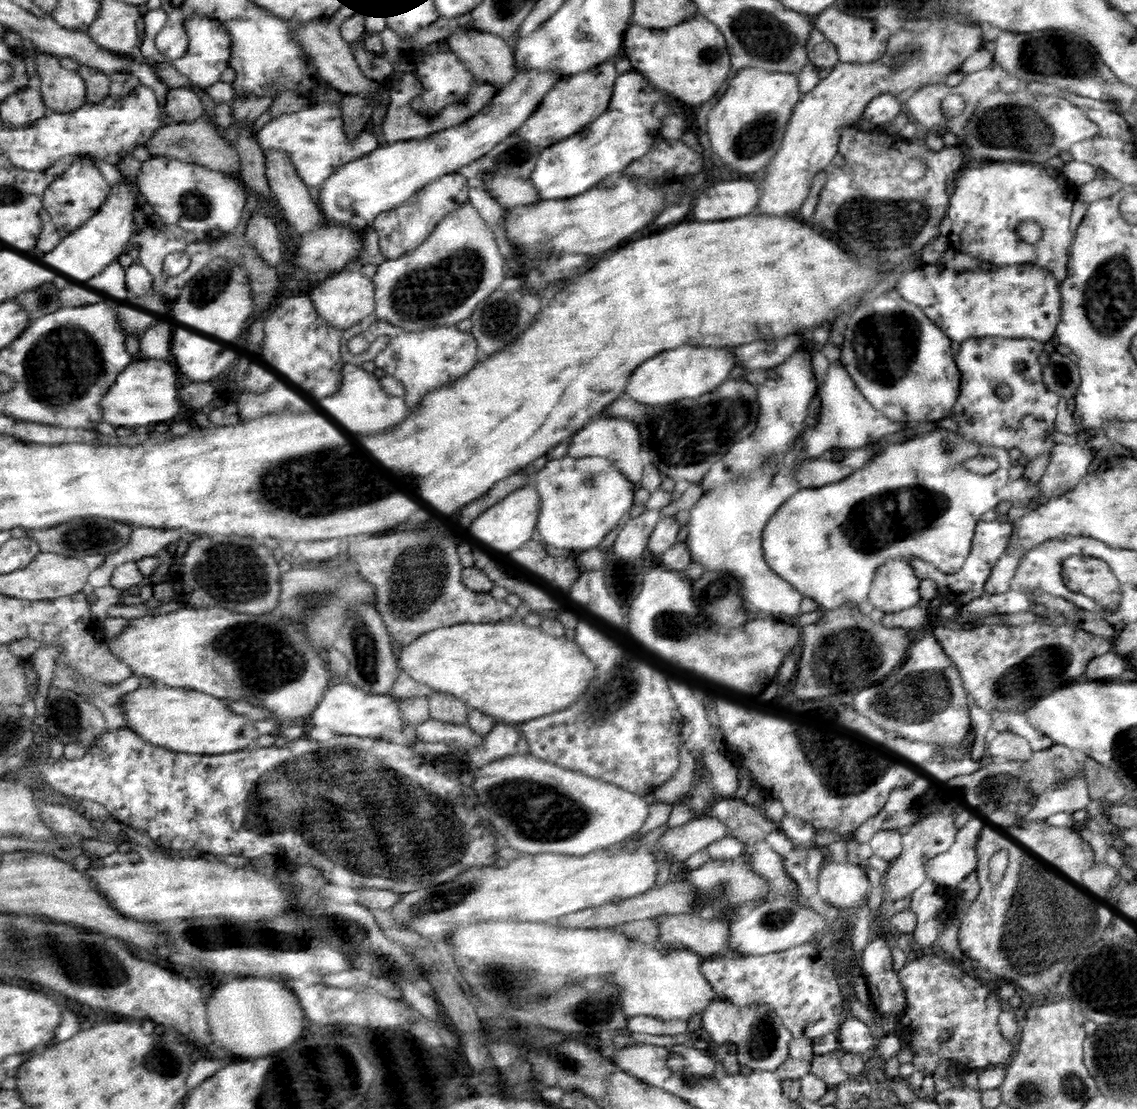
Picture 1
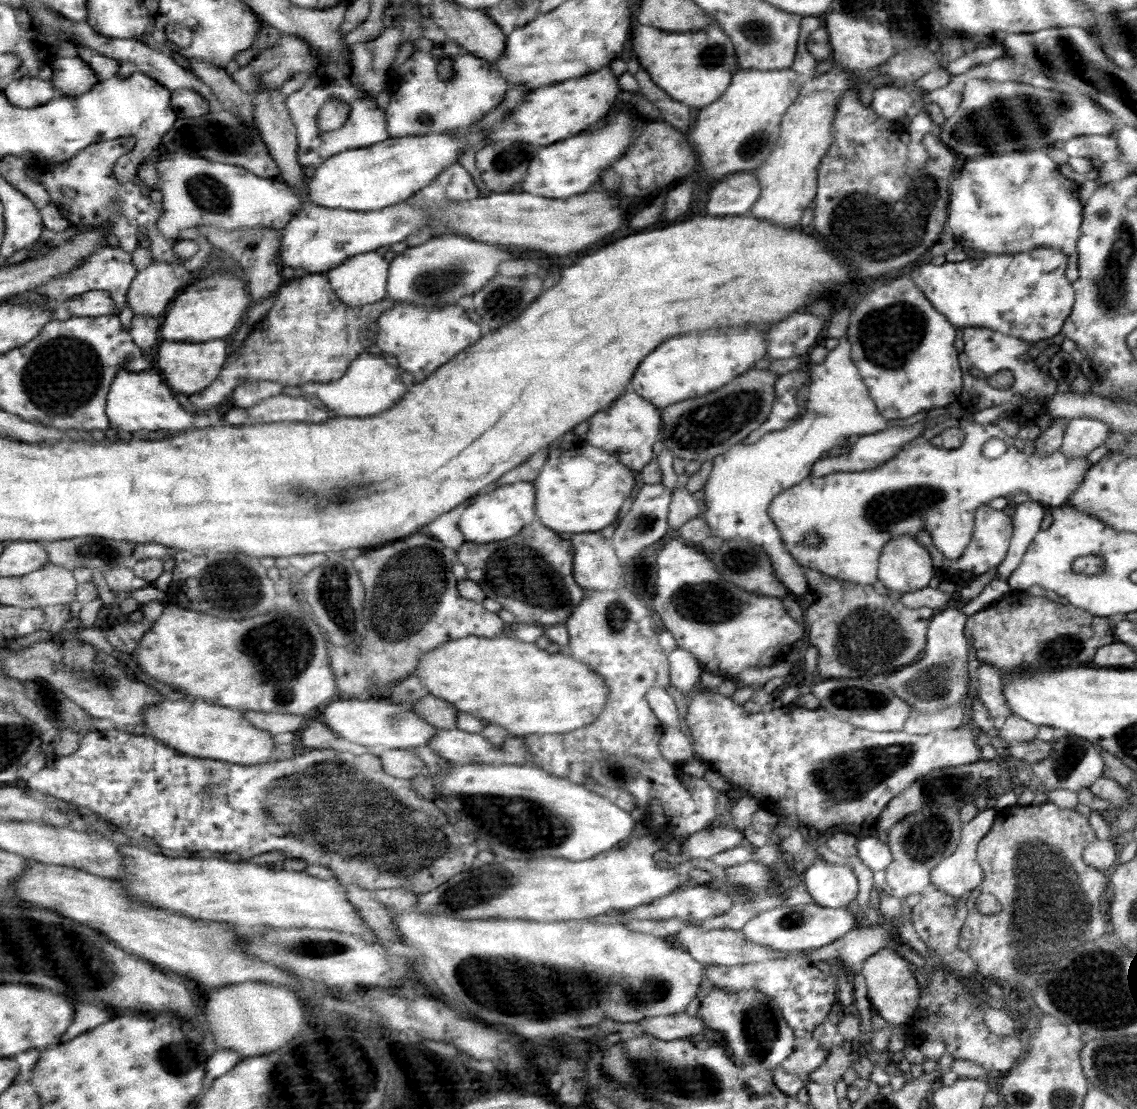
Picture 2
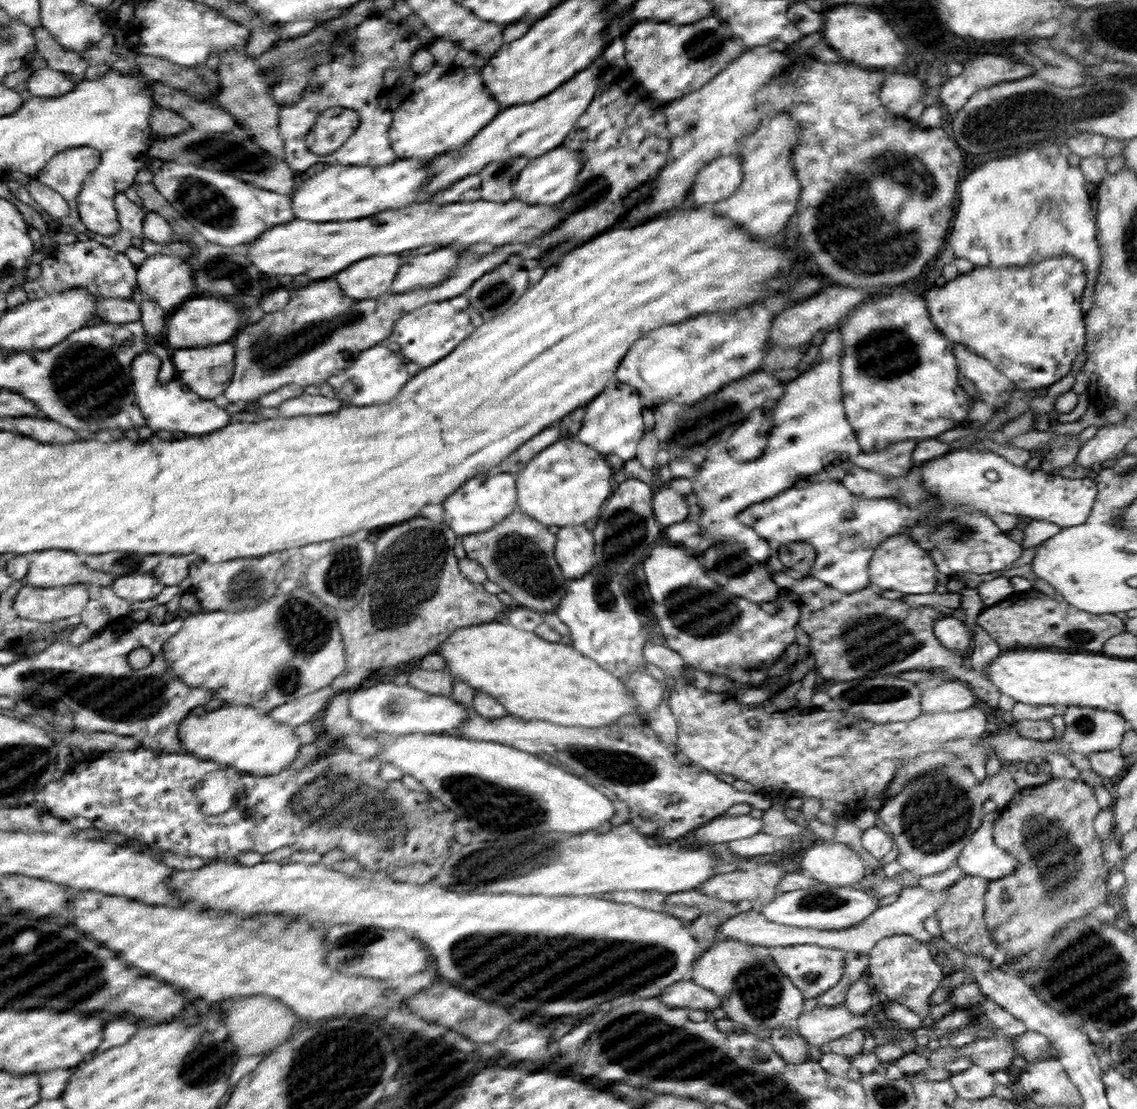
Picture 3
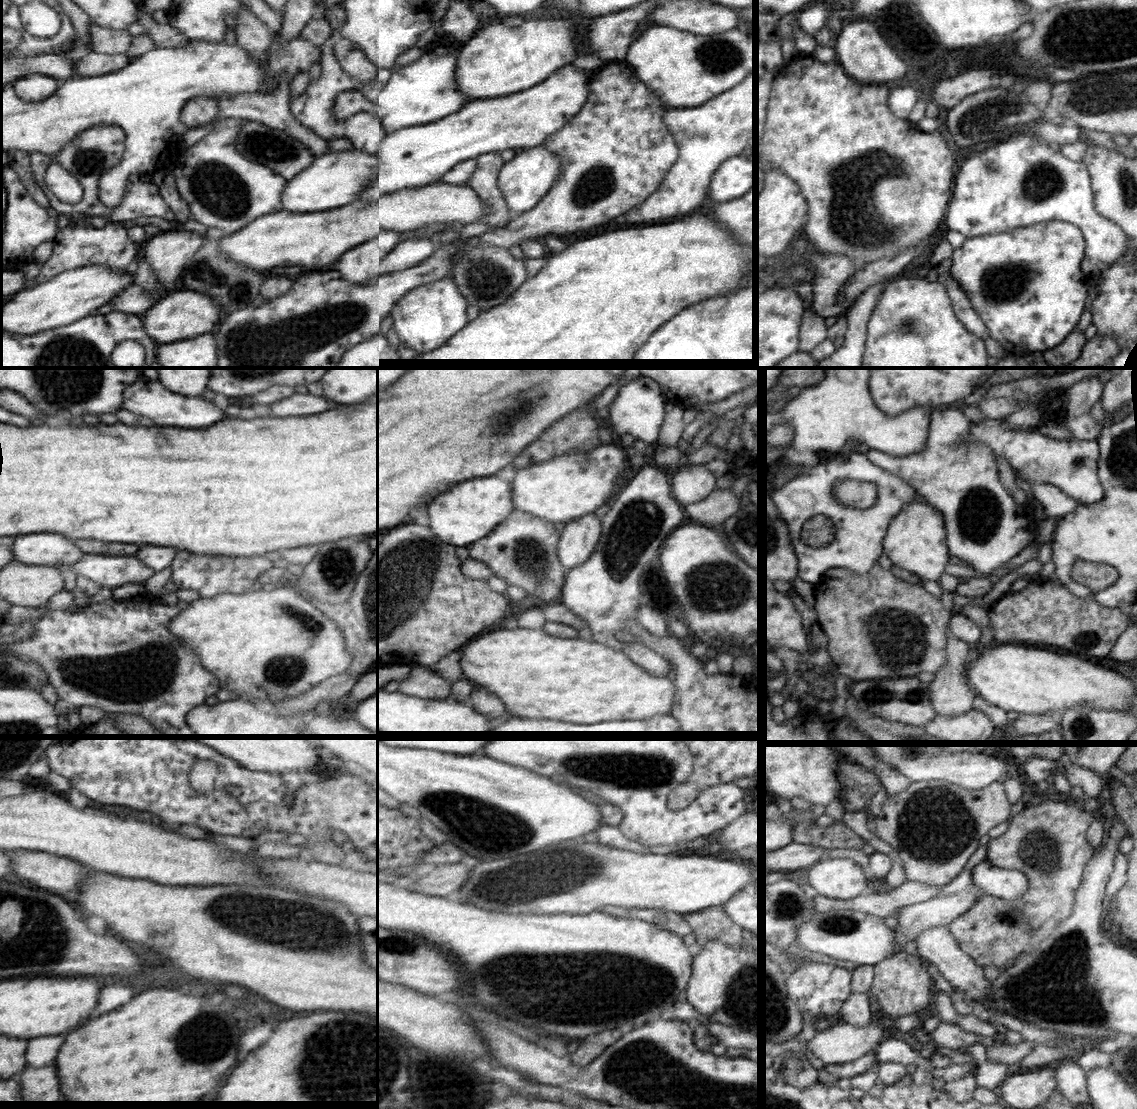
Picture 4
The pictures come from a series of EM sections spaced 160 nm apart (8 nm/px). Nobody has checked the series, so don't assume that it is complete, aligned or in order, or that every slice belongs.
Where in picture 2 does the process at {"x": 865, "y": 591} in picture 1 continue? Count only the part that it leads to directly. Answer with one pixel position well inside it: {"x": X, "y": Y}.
{"x": 837, "y": 524}

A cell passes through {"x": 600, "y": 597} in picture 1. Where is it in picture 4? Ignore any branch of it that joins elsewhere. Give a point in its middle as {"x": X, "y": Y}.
{"x": 579, "y": 540}

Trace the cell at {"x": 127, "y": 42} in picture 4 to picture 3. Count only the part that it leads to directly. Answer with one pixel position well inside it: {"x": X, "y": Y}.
{"x": 72, "y": 63}

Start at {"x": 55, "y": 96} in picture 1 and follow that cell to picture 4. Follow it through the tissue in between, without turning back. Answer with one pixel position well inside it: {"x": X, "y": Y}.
{"x": 94, "y": 65}

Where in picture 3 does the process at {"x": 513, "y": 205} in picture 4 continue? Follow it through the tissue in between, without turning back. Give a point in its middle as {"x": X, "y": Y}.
{"x": 550, "y": 178}

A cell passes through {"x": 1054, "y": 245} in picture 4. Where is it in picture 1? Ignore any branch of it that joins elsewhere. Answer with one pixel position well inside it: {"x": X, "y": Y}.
{"x": 1013, "y": 302}

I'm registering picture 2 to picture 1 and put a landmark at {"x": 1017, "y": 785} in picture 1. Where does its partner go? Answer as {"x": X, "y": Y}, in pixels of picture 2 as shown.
{"x": 1024, "y": 774}

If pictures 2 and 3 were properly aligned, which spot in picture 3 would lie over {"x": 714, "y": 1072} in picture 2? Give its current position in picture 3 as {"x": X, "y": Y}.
{"x": 712, "y": 1044}

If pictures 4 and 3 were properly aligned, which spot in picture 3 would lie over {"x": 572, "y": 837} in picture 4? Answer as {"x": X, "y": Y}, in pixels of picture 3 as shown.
{"x": 568, "y": 820}

